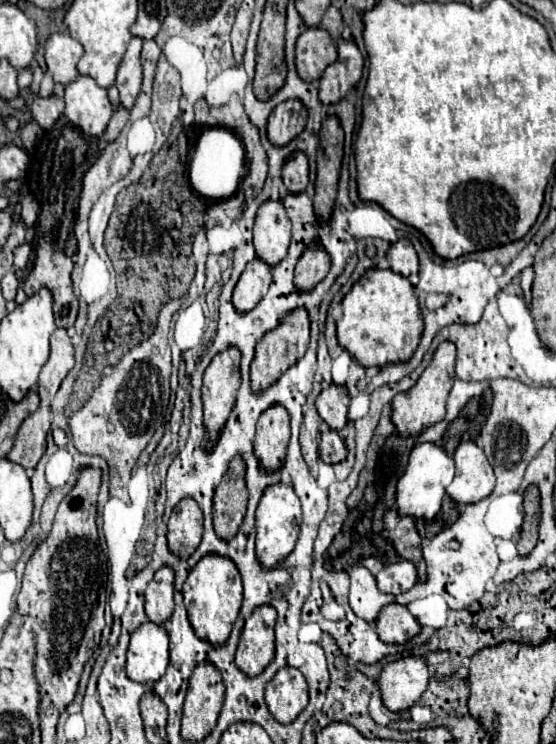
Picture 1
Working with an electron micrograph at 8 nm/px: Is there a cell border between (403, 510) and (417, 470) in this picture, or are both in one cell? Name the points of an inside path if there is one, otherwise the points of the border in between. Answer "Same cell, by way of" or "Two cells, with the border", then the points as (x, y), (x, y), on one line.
Same cell, by way of (406, 490)

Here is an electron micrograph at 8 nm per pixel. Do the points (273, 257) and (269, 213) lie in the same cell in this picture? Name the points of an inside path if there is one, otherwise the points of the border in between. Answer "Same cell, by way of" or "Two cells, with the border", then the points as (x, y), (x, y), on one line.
Same cell, by way of (271, 246)

